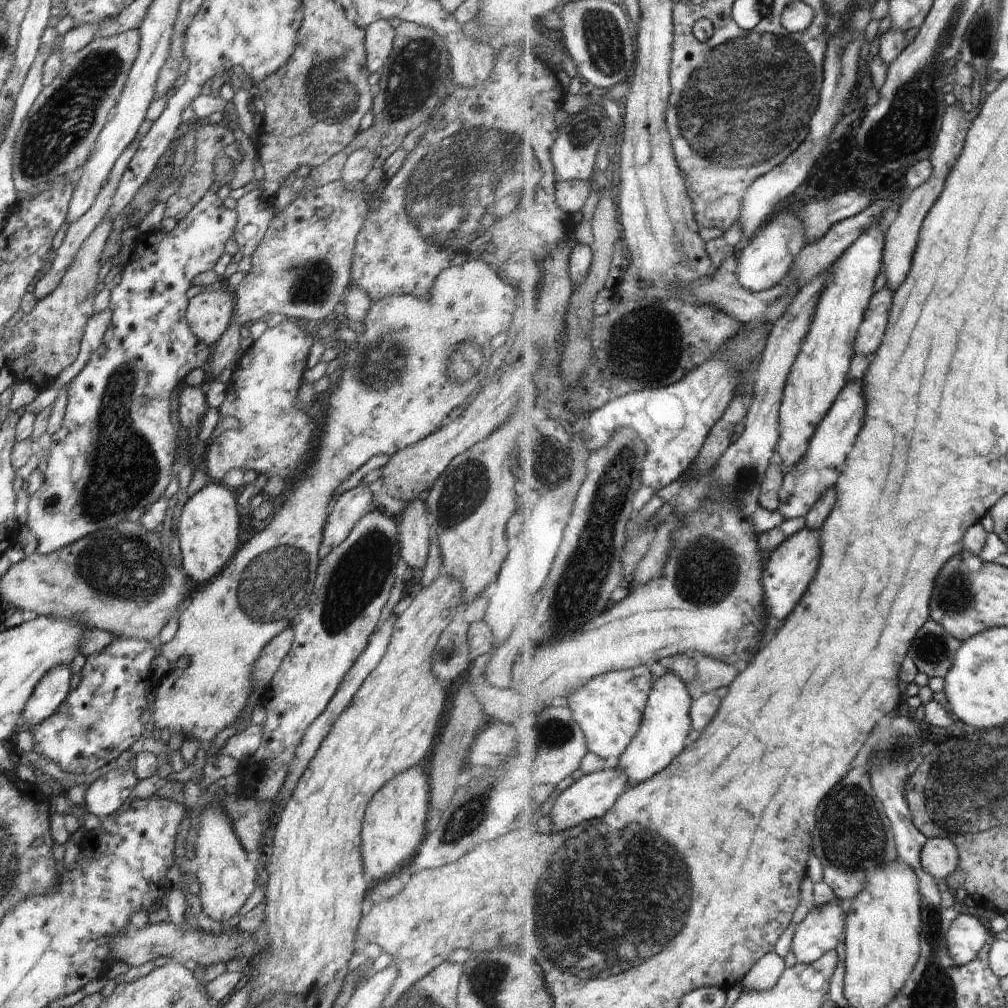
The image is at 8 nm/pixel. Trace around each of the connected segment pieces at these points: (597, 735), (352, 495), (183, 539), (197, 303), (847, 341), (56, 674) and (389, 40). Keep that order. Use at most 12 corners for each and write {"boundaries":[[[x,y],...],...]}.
{"boundaries":[[[647,665],[607,672],[565,702],[592,752],[620,760],[642,728]],[[350,483],[327,516],[321,560],[348,538],[368,512],[372,492]],[[209,480],[184,498],[181,568],[198,587],[238,550],[234,490]],[[233,291],[197,294],[186,320],[211,349],[235,311]],[[882,220],[834,264],[791,372],[777,455],[787,470],[851,378],[877,293]],[[68,665],[44,674],[24,707],[22,728],[37,725],[71,691]],[[380,19],[365,29],[366,68],[379,72],[395,41]]]}

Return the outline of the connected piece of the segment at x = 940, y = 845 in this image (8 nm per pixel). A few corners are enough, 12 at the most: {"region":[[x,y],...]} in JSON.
{"region":[[929,837],[923,865],[940,882],[961,866],[950,837]]}

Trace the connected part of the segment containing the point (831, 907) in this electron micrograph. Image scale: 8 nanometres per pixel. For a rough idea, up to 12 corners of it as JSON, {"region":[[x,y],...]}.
{"region":[[849,904],[812,909],[792,950],[814,964],[847,940]]}

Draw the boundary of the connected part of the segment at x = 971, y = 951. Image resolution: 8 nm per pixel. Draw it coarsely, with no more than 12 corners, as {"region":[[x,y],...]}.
{"region":[[962,912],[947,936],[958,965],[994,938],[984,919]]}

